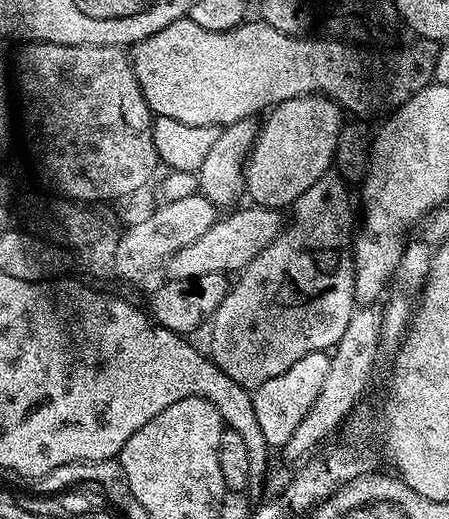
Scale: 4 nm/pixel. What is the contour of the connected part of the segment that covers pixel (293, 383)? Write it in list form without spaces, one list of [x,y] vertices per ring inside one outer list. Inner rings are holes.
[[[327,352],[311,353],[298,359],[298,363],[290,367],[290,371],[282,371],[282,375],[266,379],[266,383],[251,390],[254,416],[258,419],[262,436],[269,447],[282,447],[288,442],[290,435],[294,435],[314,403],[318,403],[318,397],[322,395],[330,379],[331,370],[332,358]]]

